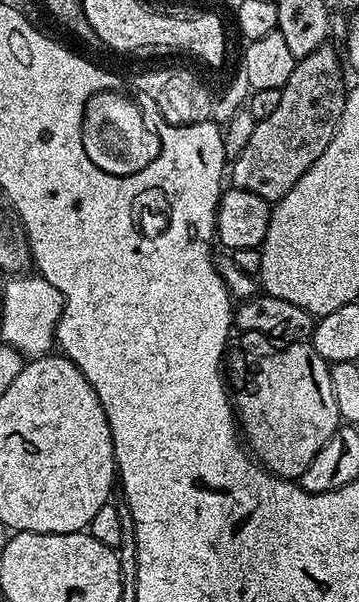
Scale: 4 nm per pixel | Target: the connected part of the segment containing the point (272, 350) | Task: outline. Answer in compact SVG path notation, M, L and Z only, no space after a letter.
M239 332L224 357L234 416L249 452L278 477L301 479L316 451L340 428L336 395L332 395L330 365L306 341L275 343L264 333Z

